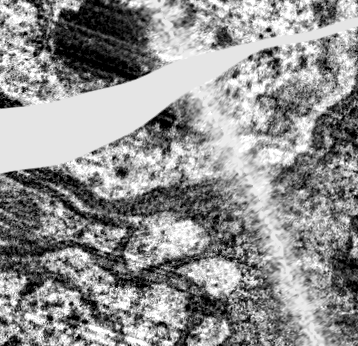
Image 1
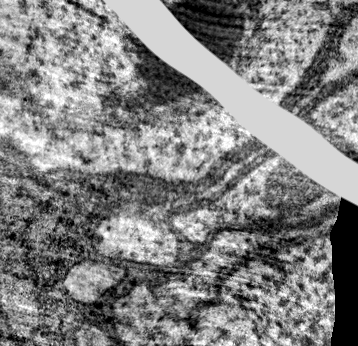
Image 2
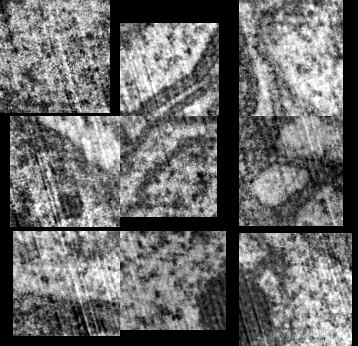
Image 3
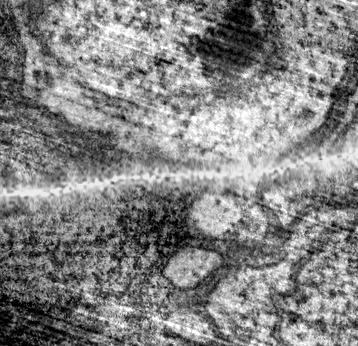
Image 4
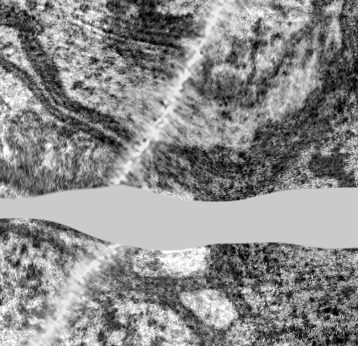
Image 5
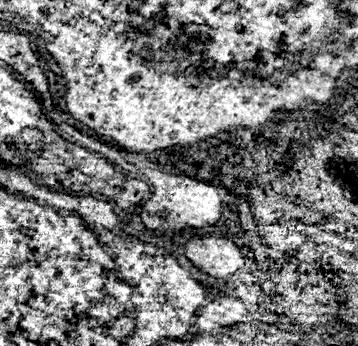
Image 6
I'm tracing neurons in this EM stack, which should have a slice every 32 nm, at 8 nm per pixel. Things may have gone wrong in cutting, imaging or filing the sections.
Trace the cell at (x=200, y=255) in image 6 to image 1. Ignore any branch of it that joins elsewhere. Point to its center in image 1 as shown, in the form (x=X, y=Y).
(x=215, y=276)

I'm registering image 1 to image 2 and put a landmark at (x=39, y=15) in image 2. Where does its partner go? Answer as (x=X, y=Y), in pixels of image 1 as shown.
(x=258, y=25)

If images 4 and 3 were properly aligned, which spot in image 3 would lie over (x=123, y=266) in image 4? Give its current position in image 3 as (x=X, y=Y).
(x=99, y=67)

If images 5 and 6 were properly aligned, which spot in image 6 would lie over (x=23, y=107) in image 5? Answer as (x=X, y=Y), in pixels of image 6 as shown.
(x=27, y=123)

